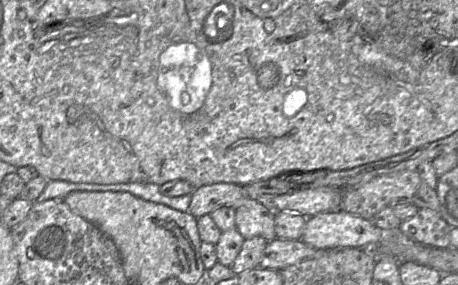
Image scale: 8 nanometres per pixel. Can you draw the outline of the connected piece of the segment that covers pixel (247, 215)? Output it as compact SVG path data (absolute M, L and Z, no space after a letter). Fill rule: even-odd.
M246 199L235 208L235 229L244 239L262 237L267 242L277 238L275 212L267 203L257 199Z

